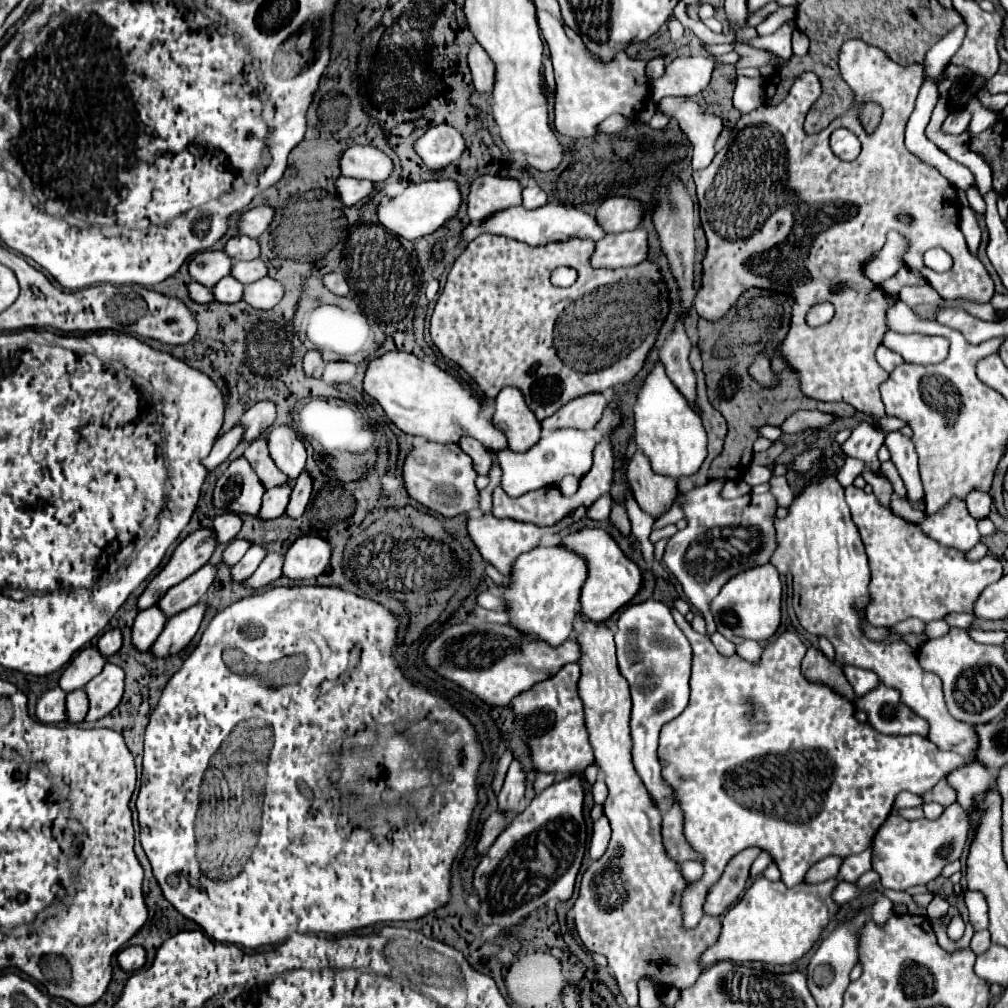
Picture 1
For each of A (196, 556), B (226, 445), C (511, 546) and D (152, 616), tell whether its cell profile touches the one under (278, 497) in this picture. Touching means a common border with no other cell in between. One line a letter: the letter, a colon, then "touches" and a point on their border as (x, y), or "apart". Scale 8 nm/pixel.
A: apart
B: apart
C: apart
D: apart

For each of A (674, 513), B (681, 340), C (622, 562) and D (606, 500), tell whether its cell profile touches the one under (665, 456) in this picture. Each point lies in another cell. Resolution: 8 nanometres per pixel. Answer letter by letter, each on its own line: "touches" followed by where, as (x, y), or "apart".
A: apart
B: touches (678, 390)
C: apart
D: apart

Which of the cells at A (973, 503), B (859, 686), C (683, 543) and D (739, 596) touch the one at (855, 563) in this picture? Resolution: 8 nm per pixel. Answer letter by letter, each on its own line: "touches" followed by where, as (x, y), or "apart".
A: apart
B: touches (867, 670)
C: touches (776, 539)
D: touches (776, 569)

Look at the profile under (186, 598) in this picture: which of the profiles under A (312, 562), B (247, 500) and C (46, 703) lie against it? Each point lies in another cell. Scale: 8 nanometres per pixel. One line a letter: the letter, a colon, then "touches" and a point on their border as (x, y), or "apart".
A: apart
B: apart
C: apart

